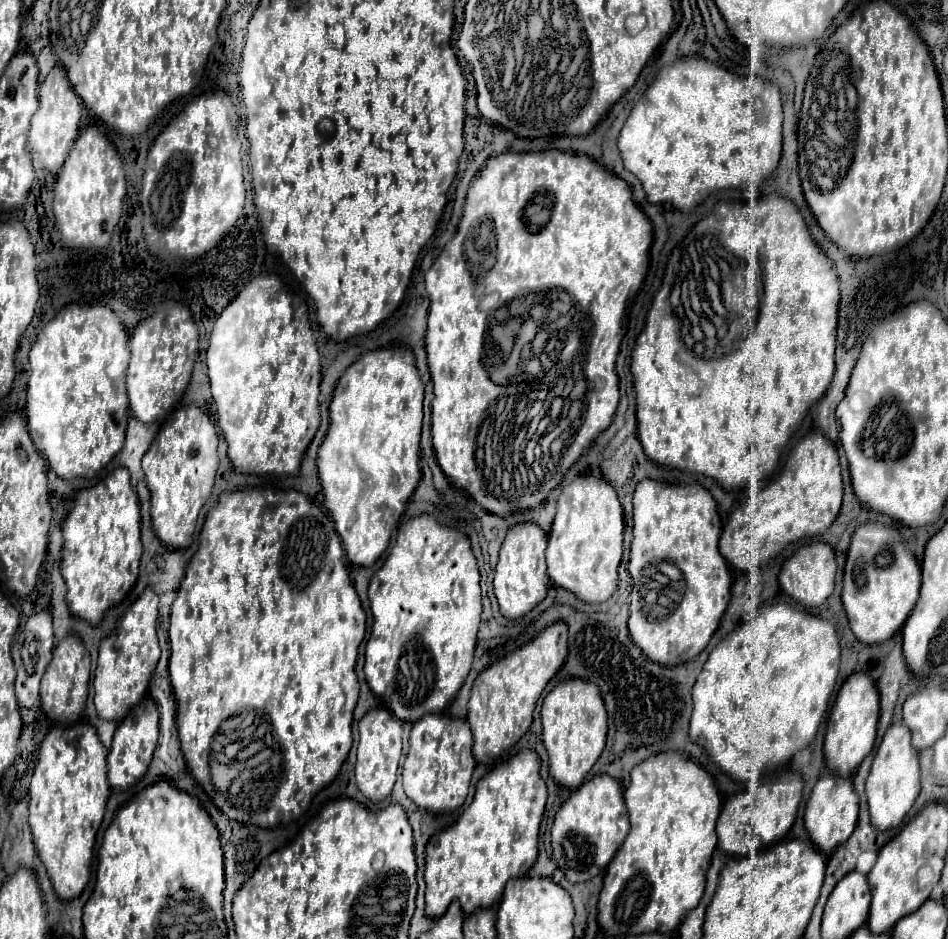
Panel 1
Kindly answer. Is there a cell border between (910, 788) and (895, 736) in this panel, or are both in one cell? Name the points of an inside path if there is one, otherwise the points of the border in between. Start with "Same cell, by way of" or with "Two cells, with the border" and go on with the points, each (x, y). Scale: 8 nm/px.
Same cell, by way of (901, 762)

